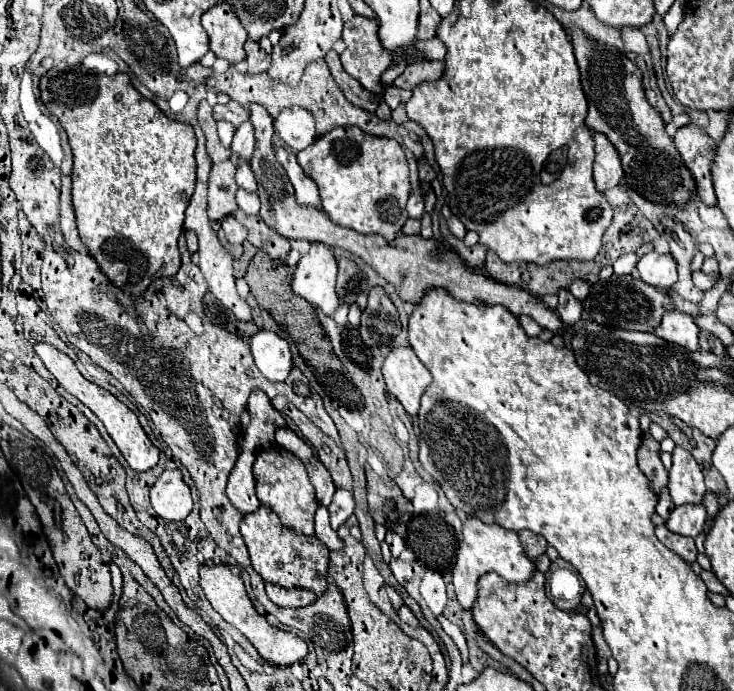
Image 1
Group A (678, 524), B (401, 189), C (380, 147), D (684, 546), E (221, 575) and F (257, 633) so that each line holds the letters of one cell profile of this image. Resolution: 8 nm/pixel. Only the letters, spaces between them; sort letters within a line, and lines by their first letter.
A
B C
D
E F

